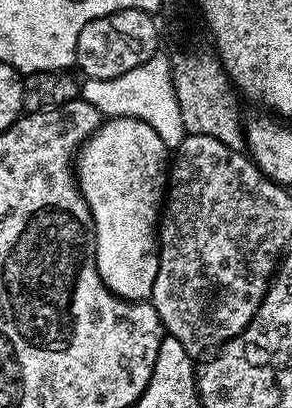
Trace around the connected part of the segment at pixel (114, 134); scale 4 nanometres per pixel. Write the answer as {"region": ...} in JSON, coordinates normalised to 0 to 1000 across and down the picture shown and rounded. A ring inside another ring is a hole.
{"region":[[[363,289],[325,328],[277,353],[257,382],[257,446],[318,534],[318,637],[360,701],[414,733],[497,738],[521,725],[531,669],[545,669],[545,529],[582,390],[582,363],[517,306],[473,292],[380,289]]]}

